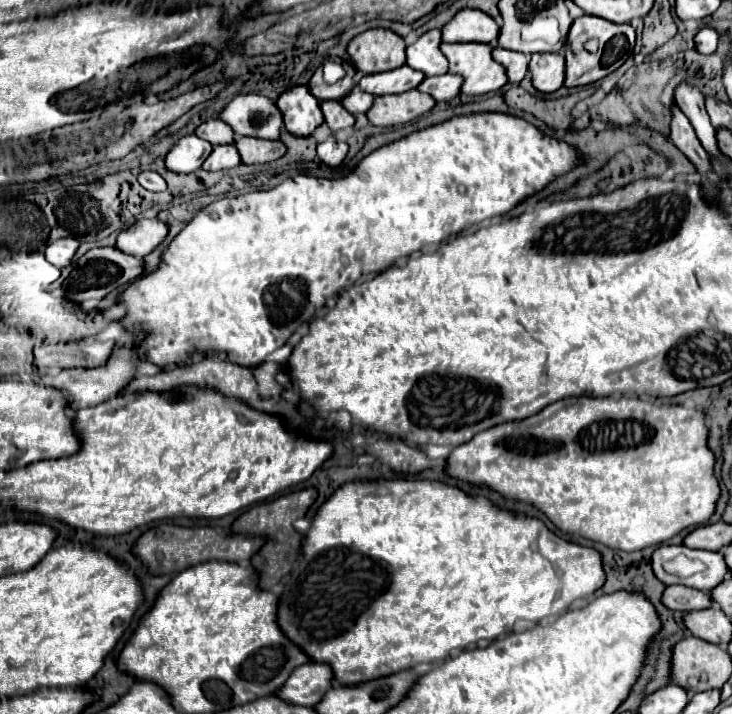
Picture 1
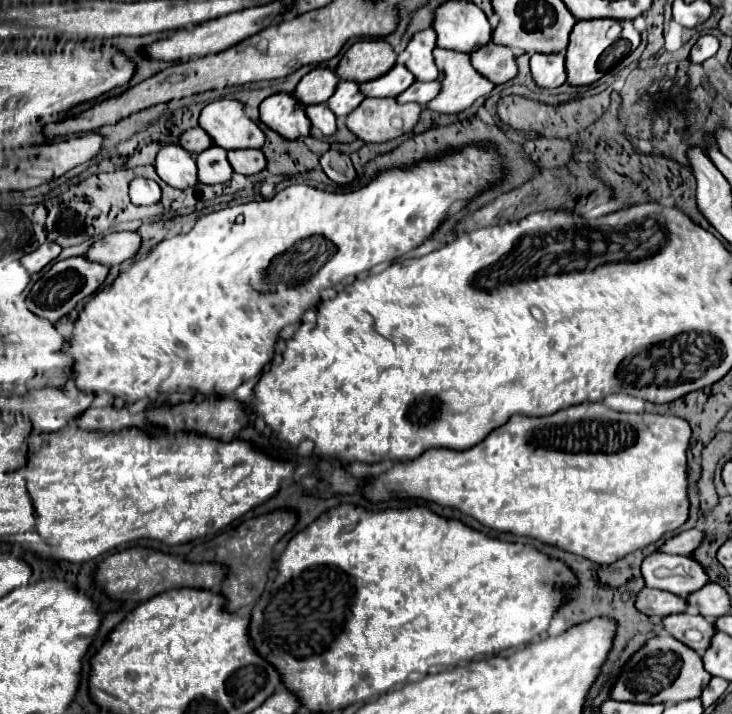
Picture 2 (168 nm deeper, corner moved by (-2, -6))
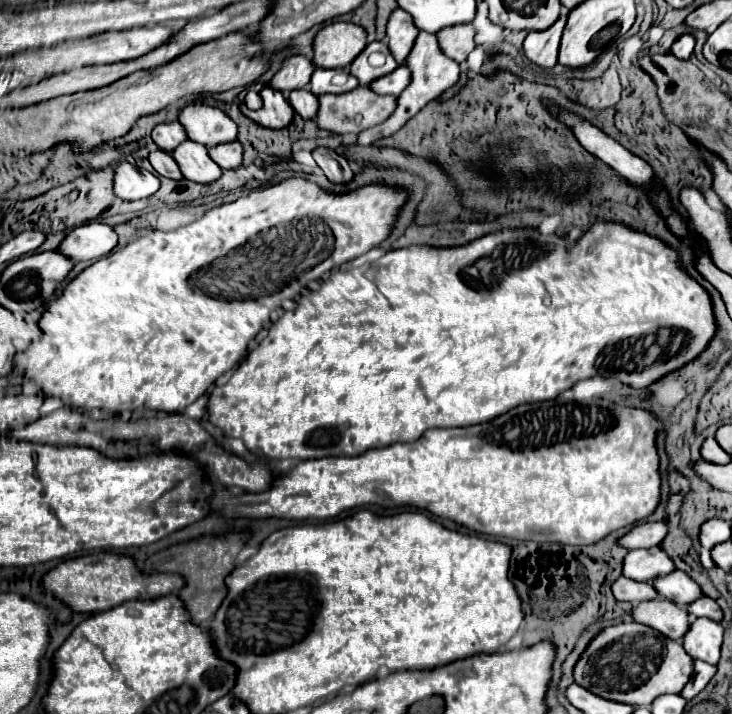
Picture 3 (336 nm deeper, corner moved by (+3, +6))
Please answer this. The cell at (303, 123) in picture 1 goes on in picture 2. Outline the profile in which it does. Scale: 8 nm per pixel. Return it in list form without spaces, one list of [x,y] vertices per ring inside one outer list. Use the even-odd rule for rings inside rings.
[[[275,94],[265,98],[259,106],[259,120],[287,140],[297,140],[311,132],[311,120],[293,94]]]

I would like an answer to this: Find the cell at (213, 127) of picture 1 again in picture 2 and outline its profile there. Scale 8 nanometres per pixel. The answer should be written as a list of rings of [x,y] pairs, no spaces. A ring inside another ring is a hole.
[[[191,128],[187,130],[185,134],[181,134],[181,140],[179,144],[183,148],[187,148],[189,152],[195,152],[195,154],[201,154],[203,150],[211,148],[211,136],[207,136],[207,132],[203,132],[203,128]]]

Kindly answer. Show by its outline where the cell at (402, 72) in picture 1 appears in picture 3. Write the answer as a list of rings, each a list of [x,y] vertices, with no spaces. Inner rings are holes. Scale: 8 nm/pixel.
[[[372,42],[372,44],[368,44],[368,46],[354,58],[354,62],[350,64],[350,74],[358,78],[360,86],[368,86],[372,80],[376,80],[376,78],[392,72],[394,68],[396,68],[396,62],[394,62],[390,50],[388,50],[382,42]],[[370,52],[382,52],[382,54],[386,56],[386,62],[384,62],[382,66],[372,66],[372,64],[368,62],[368,54],[370,54]]]

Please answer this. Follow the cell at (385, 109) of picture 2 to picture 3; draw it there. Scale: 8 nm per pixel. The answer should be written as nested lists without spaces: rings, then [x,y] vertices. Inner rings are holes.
[[[358,86],[352,92],[344,94],[322,94],[318,98],[318,114],[316,124],[320,130],[328,130],[332,134],[358,134],[370,126],[384,122],[396,108],[394,96],[380,96],[372,92],[368,86]]]

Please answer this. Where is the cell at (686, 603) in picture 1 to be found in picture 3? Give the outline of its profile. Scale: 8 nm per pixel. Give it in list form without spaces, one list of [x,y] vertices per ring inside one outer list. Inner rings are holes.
[[[620,576],[614,584],[612,584],[612,594],[616,600],[620,602],[630,602],[630,604],[638,604],[644,600],[654,600],[658,598],[658,592],[654,590],[654,586],[650,582],[636,582],[630,578]]]

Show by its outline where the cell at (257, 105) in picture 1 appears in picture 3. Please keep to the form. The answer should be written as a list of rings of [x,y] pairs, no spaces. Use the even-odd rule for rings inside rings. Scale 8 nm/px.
[[[192,102],[182,108],[178,122],[182,124],[188,140],[206,148],[234,142],[238,126],[220,110],[202,102]]]

